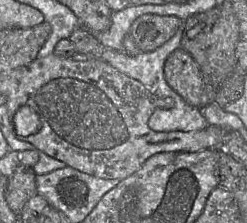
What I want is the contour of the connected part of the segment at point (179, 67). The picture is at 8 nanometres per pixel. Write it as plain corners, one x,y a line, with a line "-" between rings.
182,47
174,50
164,62
167,84
189,105
202,108
203,79
198,64

